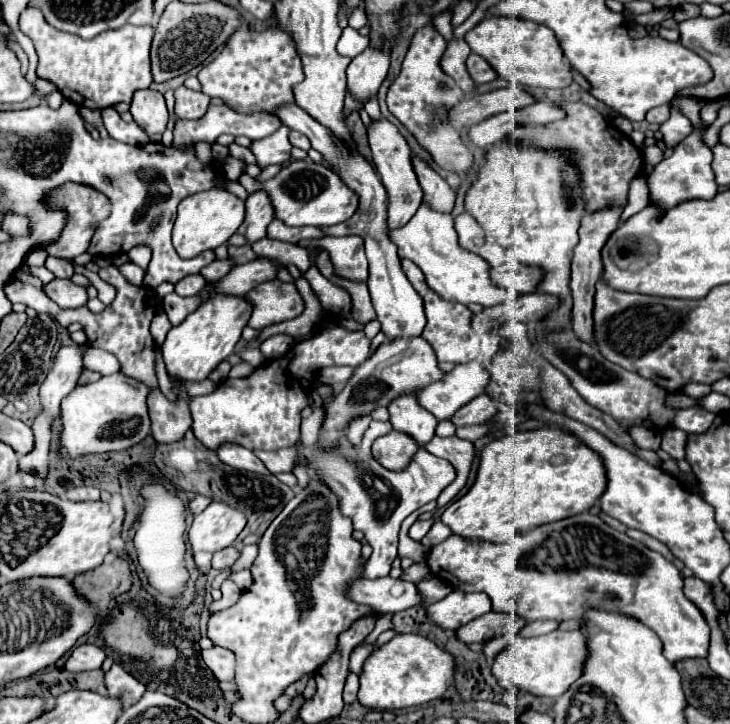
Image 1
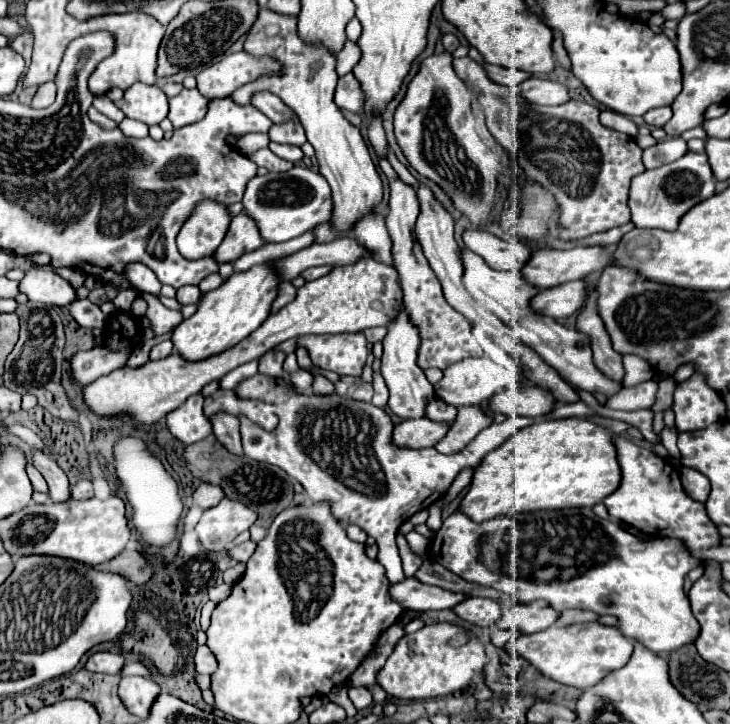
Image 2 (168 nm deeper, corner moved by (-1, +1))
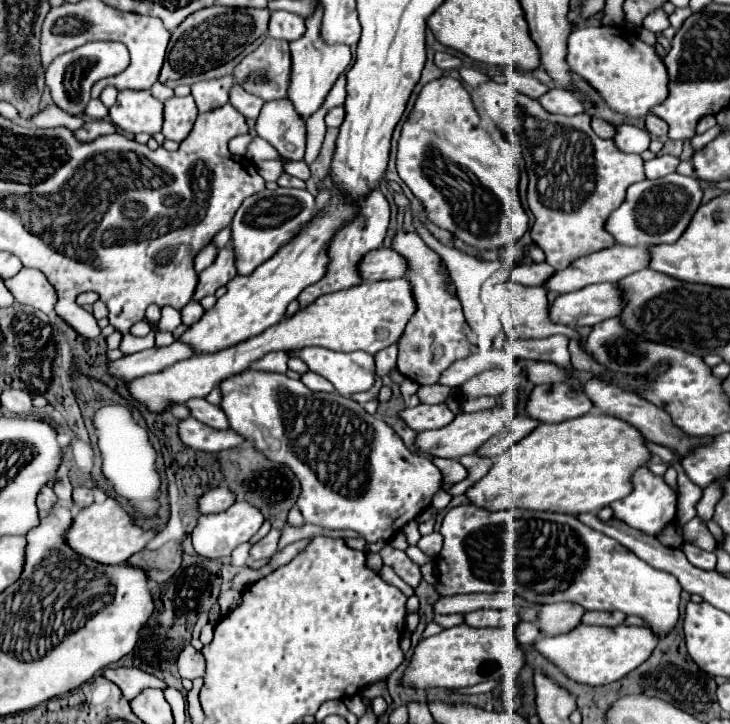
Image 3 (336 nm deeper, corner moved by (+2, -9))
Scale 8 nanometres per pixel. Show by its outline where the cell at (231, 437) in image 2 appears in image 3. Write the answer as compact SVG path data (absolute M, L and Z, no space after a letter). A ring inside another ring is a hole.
M190 399L186 405L190 407L192 417L196 417L202 423L206 423L208 427L218 429L218 431L230 429L224 411L220 407L216 407L216 405L212 405L212 403L208 403L206 399Z

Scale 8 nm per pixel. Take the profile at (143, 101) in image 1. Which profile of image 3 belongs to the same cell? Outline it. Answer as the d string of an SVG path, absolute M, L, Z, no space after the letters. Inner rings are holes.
M120 91L116 105L110 107L110 119L128 133L154 135L162 129L162 109L150 91Z

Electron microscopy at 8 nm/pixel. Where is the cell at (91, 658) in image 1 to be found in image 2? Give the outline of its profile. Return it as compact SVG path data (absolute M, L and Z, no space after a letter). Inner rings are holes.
M95 653L89 657L87 661L87 669L89 671L99 671L99 673L109 673L109 675L119 675L121 669L125 665L123 655L115 655L115 653Z

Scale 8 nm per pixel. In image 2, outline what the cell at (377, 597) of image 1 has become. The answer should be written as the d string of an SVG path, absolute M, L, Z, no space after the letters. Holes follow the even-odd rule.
M415 577L391 585L391 595L409 611L431 611L431 609L453 609L469 595L447 591L441 587L431 587Z

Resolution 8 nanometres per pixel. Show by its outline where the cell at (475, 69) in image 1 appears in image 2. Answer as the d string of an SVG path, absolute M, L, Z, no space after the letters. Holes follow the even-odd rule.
M483 65L489 79L493 79L495 83L507 85L507 87L519 87L523 81L527 81L531 77L531 73L525 71L515 71L515 69L507 69L507 67L495 67L495 65Z

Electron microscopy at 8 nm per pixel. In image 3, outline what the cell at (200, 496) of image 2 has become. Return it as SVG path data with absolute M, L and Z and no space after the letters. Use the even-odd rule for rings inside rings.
M224 485L216 487L216 489L210 489L198 499L198 511L202 515L220 513L220 511L228 509L234 503L234 499L236 497L232 497L232 491L228 491L228 487L224 487Z

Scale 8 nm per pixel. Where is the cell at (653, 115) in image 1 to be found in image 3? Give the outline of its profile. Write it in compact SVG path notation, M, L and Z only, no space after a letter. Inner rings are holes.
M648 115L648 117L646 117L646 131L648 131L652 137L656 137L656 139L666 139L668 125L666 125L666 121L662 121L660 117Z

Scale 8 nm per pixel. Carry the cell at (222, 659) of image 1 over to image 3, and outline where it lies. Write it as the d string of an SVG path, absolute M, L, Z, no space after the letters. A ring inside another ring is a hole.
M192 645L184 647L184 651L178 657L178 669L184 679L196 679L206 673L206 661L200 651L196 651Z

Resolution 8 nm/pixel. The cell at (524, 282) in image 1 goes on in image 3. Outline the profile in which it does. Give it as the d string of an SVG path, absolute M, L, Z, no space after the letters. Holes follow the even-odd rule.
M614 245L604 251L596 251L586 257L580 257L580 259L576 259L576 263L570 263L566 269L556 271L554 275L550 275L546 279L544 289L552 291L552 293L570 293L570 291L578 291L578 289L592 285L592 283L606 283L606 281L614 283L620 277L626 277L626 275L636 273L640 269L646 269L648 259L650 259L650 255L648 255L646 247L628 247L626 249L626 245Z

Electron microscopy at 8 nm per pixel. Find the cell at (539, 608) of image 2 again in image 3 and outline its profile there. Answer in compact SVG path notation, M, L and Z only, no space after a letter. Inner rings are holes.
M572 603L544 605L538 609L536 625L542 635L560 635L560 633L572 631L580 623L582 615L584 615L584 609Z

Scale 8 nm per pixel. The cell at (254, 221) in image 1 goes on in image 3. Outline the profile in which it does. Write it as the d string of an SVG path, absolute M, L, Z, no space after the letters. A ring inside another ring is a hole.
M228 243L226 247L220 249L216 261L204 269L200 273L200 281L198 281L198 287L196 287L196 293L194 293L194 299L200 301L202 297L206 295L214 295L214 291L222 285L226 285L232 277L236 277L238 271L236 271L236 255L234 255L234 249L232 245Z

